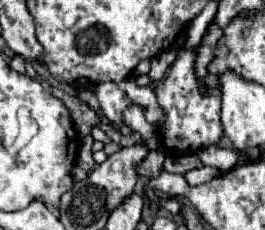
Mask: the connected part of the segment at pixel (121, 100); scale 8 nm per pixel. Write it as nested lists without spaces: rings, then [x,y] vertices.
[[[100,83],[96,85],[96,97],[102,107],[102,115],[114,123],[122,123],[122,111],[132,103],[130,97],[116,83]]]

